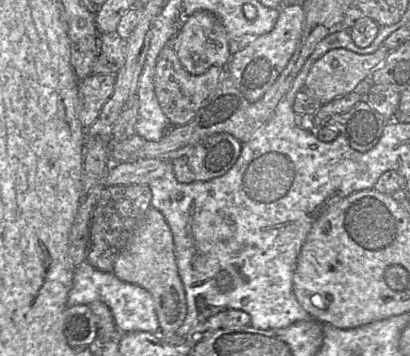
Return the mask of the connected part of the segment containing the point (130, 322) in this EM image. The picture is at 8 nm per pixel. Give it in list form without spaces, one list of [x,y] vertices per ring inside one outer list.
[[[87,260],[78,265],[73,277],[73,285],[68,295],[68,307],[91,304],[94,301],[105,303],[111,310],[117,329],[125,333],[148,332],[160,334],[160,326],[152,295],[144,288],[124,282],[114,272],[102,272]]]

